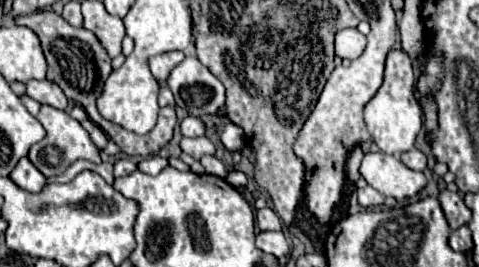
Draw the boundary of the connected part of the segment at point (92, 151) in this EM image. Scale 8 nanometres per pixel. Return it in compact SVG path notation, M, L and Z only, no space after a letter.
M42 106L36 118L38 118L38 122L44 126L46 138L30 148L28 158L30 158L30 162L32 162L46 178L62 174L62 172L64 172L72 162L76 162L76 160L92 160L94 164L100 164L100 152L98 152L98 148L92 144L88 132L80 126L80 122L76 122L72 116L68 116L68 114L62 112L62 110L52 108L52 106Z

